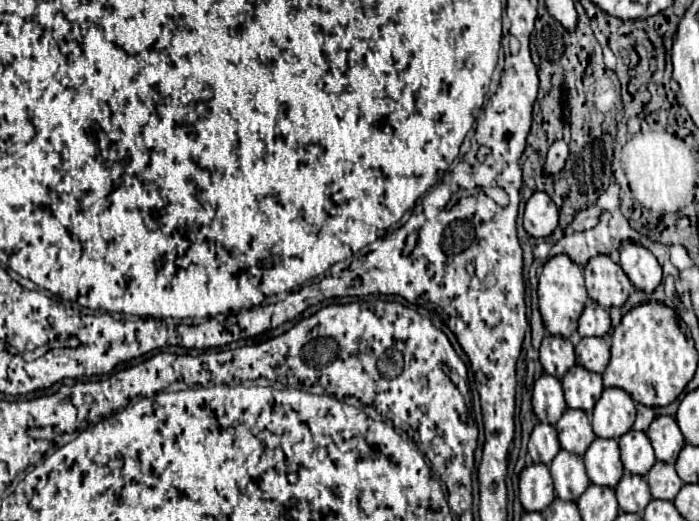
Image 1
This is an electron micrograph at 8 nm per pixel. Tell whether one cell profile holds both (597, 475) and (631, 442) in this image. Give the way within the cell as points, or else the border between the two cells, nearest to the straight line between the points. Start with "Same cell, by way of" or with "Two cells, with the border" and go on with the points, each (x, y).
Two cells, with the border (618, 439), (620, 448), (620, 459), (623, 463), (624, 471)

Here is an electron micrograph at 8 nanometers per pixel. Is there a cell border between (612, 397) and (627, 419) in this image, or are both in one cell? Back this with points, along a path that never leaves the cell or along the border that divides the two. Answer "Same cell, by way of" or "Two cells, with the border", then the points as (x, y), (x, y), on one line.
Same cell, by way of (616, 409)

